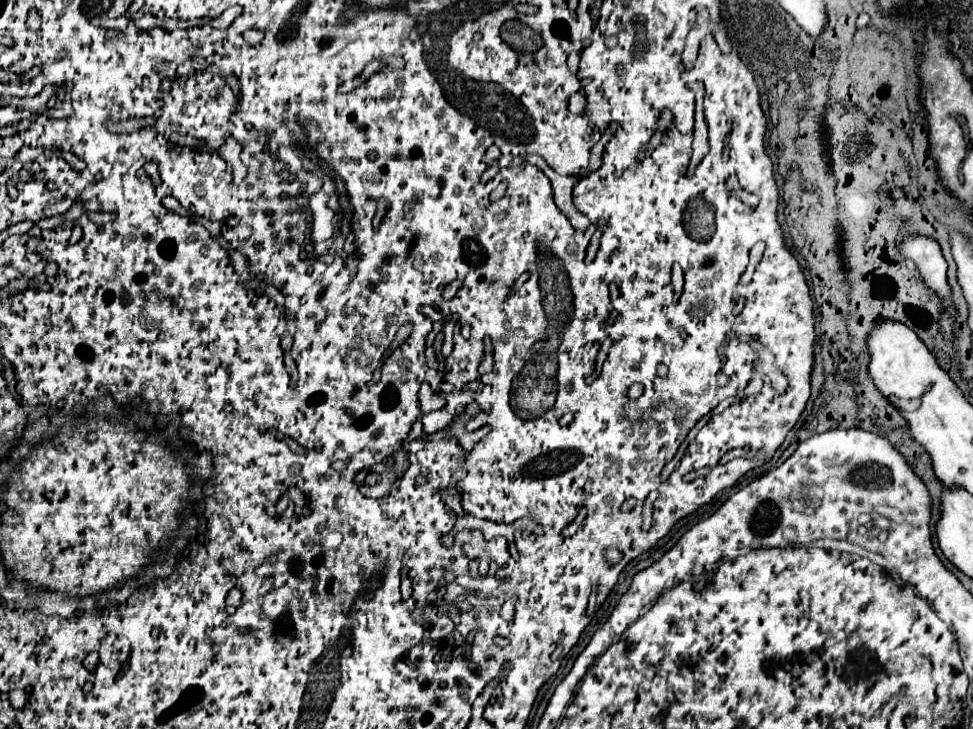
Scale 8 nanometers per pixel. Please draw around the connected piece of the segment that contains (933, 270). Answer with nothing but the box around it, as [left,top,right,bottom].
[900,237,950,299]

